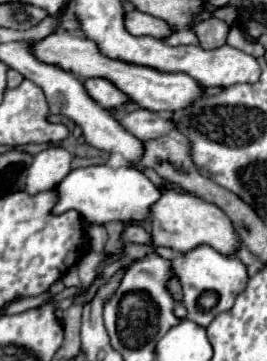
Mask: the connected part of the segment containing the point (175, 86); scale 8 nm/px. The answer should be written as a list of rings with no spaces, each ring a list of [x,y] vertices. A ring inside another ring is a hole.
[[[66,30],[48,34],[42,40],[32,42],[34,46],[34,56],[40,62],[50,62],[52,66],[62,66],[62,70],[72,72],[76,78],[106,78],[108,82],[114,82],[130,100],[134,100],[140,108],[154,110],[154,112],[174,112],[190,106],[194,98],[204,96],[204,86],[198,86],[194,78],[182,72],[160,72],[148,66],[138,66],[138,64],[128,64],[122,60],[112,60],[106,58],[100,50],[98,44],[86,36],[72,36]]]

